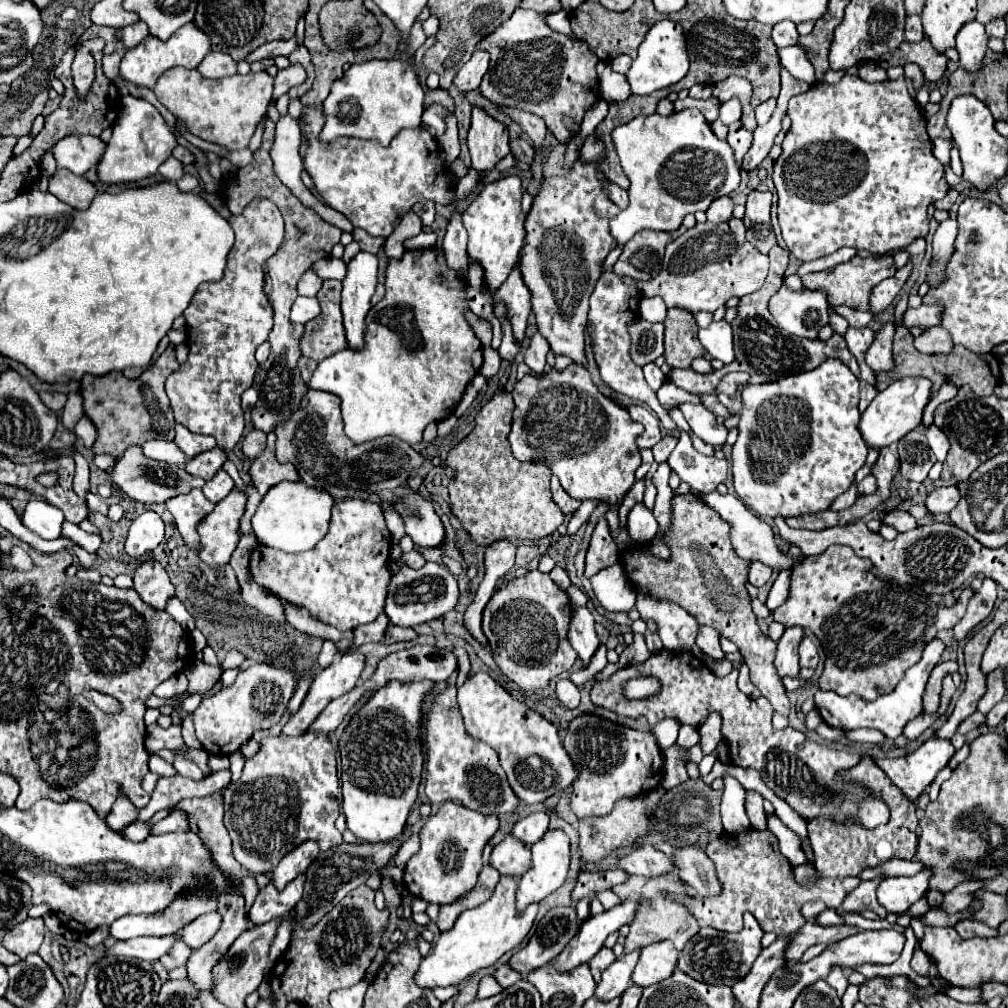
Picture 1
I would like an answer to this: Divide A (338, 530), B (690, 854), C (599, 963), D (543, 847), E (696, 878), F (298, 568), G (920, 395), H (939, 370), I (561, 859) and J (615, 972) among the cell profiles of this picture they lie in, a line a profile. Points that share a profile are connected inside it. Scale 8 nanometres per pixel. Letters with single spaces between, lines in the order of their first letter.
A F
B E
C
D I
G
H
J

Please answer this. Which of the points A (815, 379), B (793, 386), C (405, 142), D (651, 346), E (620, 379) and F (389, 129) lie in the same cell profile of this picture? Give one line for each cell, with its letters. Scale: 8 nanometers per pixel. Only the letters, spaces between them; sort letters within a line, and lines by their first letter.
A B
C
D
E
F

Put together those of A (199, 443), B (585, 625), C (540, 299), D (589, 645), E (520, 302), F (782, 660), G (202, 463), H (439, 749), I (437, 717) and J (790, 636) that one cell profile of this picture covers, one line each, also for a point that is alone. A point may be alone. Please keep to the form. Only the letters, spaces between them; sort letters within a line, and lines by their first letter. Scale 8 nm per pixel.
A
B D
C
E
F J
G
H I

